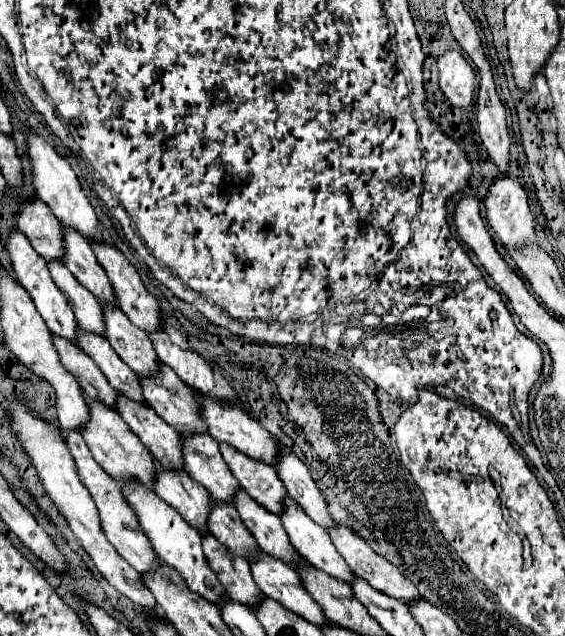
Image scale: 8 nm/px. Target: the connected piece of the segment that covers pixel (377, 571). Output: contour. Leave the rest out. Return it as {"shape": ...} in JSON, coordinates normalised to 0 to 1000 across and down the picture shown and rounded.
{"shape":[[[600,824],[596,830],[586,830],[586,833],[582,833],[582,843],[586,843],[589,855],[596,858],[600,871],[604,871],[604,874],[611,877],[611,884],[621,890],[621,896],[625,896],[635,909],[650,912],[664,928],[671,928],[671,931],[678,931],[678,934],[685,934],[685,937],[692,937],[692,940],[710,943],[717,953],[724,953],[724,950],[735,947],[735,943],[749,943],[749,937],[745,937],[742,928],[727,918],[727,912],[717,909],[717,906],[706,899],[706,893],[703,893],[699,887],[692,887],[692,884],[681,881],[678,874],[664,871],[660,862],[657,862],[639,843],[632,843],[628,836],[621,836],[618,830],[611,830],[611,827],[604,827],[604,824]]]}

